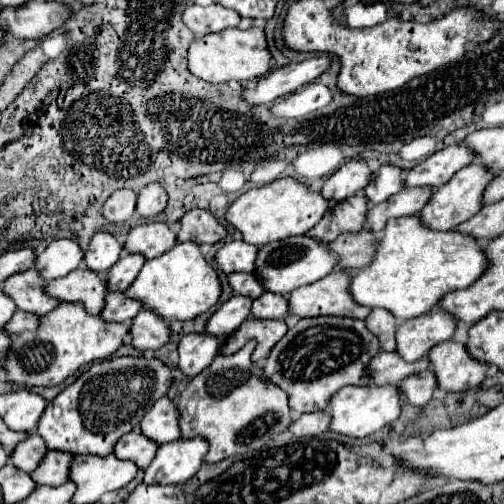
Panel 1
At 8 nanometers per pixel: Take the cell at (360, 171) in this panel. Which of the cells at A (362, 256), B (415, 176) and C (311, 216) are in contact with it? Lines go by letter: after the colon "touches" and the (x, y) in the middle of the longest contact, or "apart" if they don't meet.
A: apart
B: apart
C: touches (325, 197)

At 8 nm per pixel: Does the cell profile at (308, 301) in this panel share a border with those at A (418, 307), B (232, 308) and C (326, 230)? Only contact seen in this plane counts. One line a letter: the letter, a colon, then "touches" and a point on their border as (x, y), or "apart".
A: touches (352, 296)
B: apart
C: apart

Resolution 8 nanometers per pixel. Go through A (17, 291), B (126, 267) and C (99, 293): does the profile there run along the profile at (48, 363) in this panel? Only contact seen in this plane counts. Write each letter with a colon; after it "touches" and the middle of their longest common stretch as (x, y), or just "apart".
A: touches (52, 309)
B: apart
C: touches (83, 306)

